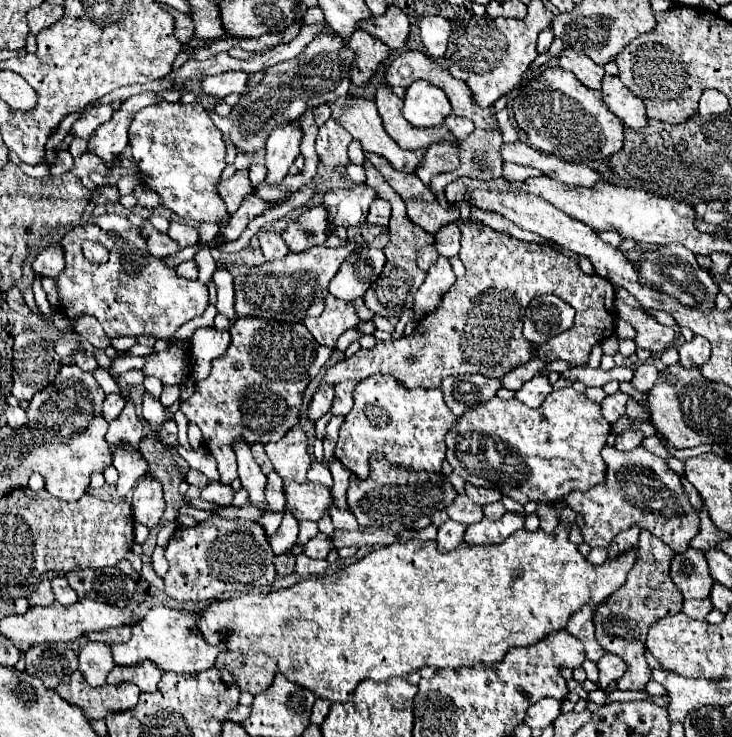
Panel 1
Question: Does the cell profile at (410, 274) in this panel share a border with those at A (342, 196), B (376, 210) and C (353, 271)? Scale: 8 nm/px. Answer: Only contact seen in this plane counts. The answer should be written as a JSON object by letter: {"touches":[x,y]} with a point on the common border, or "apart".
{"A":{"touches":[372,188]},"B":{"touches":[390,208]},"C":{"touches":[378,274]}}

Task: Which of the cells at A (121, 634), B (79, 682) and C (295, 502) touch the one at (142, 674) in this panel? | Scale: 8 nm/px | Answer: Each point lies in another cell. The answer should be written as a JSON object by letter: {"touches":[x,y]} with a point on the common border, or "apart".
{"A":"apart","B":{"touches":[125,680]},"C":"apart"}

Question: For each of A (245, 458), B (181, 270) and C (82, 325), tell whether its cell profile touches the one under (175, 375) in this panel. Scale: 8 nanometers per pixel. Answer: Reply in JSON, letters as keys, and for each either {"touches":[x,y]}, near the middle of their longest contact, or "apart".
{"A":"apart","B":"apart","C":"apart"}

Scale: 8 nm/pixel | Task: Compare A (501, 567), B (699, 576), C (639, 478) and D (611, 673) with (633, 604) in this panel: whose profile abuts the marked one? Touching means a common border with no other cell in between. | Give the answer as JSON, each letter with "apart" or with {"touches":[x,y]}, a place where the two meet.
{"A":{"touches":[626,578]},"B":{"touches":[671,579]},"C":{"touches":[659,538]},"D":{"touches":[621,660]}}

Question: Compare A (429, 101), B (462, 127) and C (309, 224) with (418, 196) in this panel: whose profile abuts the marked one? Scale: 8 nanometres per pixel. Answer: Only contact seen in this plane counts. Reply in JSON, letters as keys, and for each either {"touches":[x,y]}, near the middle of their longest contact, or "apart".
{"A":"apart","B":"apart","C":"apart"}

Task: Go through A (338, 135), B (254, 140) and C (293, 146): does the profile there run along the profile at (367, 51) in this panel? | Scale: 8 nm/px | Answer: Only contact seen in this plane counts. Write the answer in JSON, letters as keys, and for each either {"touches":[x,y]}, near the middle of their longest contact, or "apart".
{"A":"apart","B":{"touches":[352,60]},"C":"apart"}

